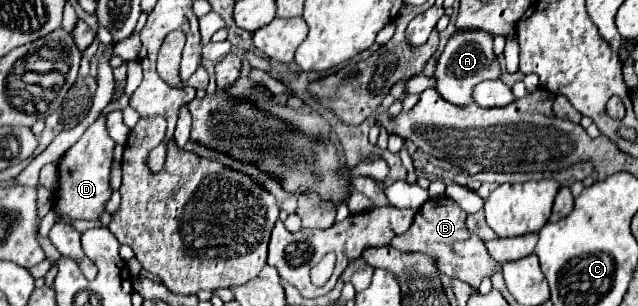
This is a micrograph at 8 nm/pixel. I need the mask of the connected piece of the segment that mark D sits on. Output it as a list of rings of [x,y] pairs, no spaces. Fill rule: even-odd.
[[[100,115],[88,129],[86,133],[62,155],[58,161],[58,189],[54,195],[54,213],[56,221],[98,221],[100,215],[106,211],[106,201],[112,195],[110,187],[110,171],[112,171],[112,161],[114,161],[114,141],[108,137],[106,131],[106,115]]]

